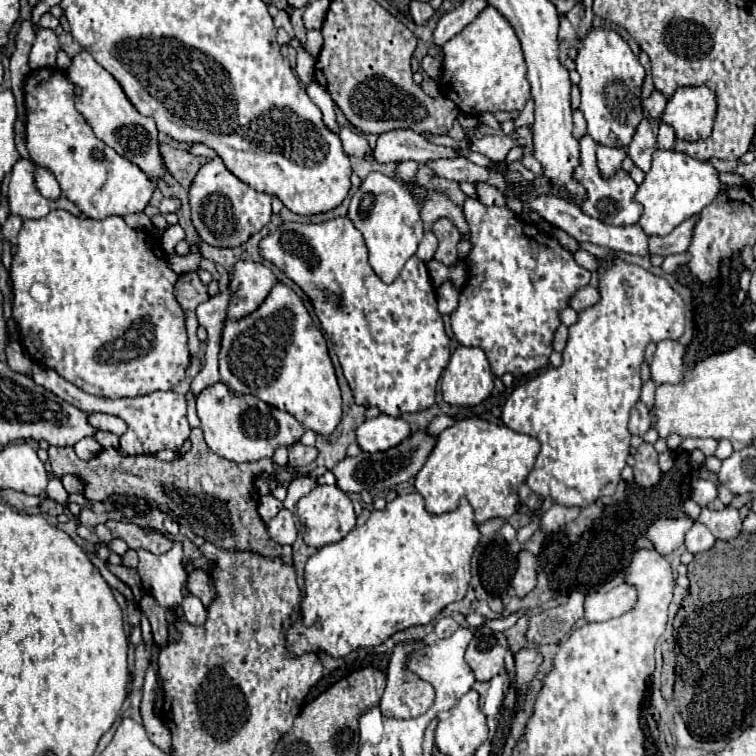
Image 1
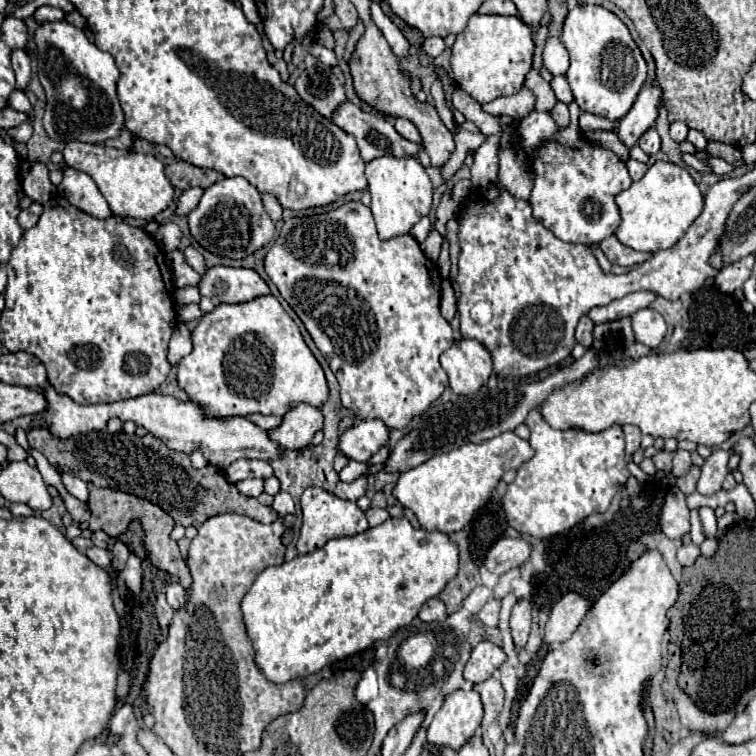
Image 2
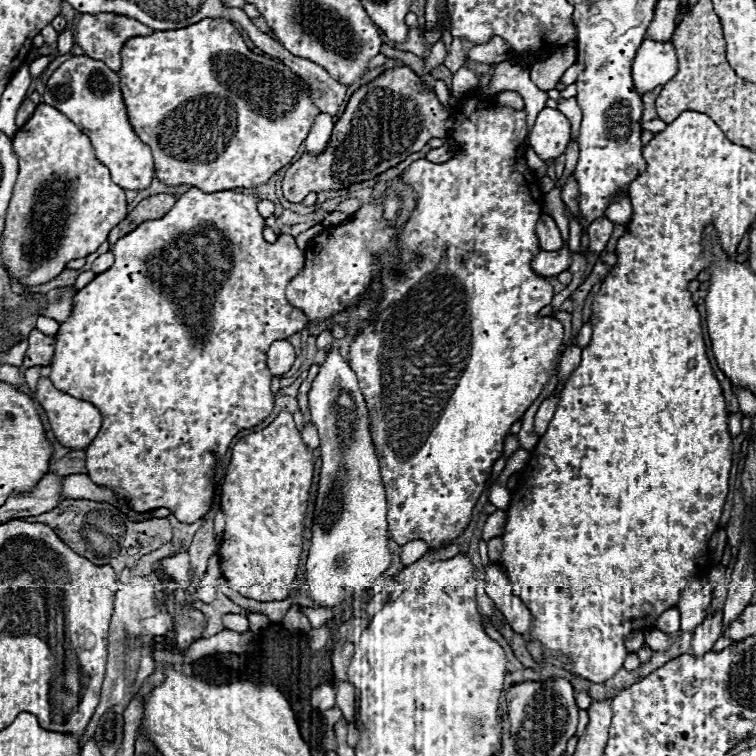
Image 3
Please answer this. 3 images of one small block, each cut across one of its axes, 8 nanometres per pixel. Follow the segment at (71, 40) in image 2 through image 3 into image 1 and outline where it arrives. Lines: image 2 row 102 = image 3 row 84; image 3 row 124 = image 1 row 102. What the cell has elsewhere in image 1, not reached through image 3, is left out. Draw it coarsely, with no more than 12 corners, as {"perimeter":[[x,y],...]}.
{"perimeter":[[86,50],[66,74],[100,138],[156,184],[156,122]]}

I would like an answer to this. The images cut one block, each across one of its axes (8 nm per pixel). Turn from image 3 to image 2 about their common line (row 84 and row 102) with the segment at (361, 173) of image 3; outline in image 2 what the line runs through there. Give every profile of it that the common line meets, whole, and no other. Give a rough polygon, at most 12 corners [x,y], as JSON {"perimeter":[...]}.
{"perimeter":[[366,32],[348,64],[360,100],[420,130],[432,166],[454,152],[434,106],[416,100],[384,34]]}

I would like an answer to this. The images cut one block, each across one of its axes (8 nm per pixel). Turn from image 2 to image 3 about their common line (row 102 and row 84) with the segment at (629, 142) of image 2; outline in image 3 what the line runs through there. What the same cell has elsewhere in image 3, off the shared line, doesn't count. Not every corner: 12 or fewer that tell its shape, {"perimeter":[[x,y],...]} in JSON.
{"perimeter":[[644,40],[632,62],[642,96],[678,70],[672,42]]}

